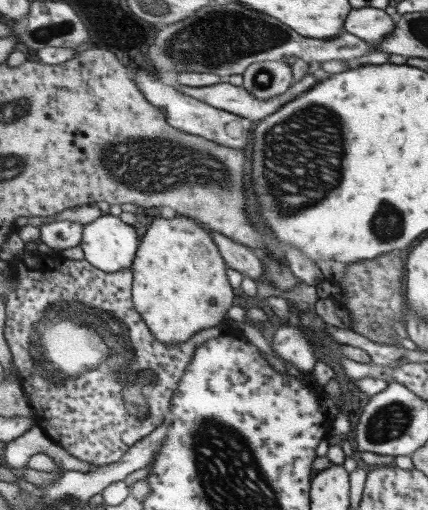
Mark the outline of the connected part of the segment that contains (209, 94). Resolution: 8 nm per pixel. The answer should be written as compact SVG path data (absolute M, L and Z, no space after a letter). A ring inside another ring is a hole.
M320 70L314 72L312 71L310 74L307 73L303 78L299 79L299 81L292 85L292 88L289 88L288 92L271 97L271 100L259 99L259 97L255 97L252 91L245 89L243 84L241 86L234 86L226 81L199 88L179 84L177 89L185 91L185 93L189 94L190 97L197 98L203 102L208 102L211 106L217 107L218 109L227 110L233 114L239 114L243 116L243 118L249 118L249 120L263 120L263 118L267 118L267 116L275 114L275 112L277 112L279 108L283 108L287 102L291 102L291 100L295 100L295 98L301 96L301 94L305 94L305 92L307 92L311 86L315 86L315 84L317 84L319 80L323 80L323 78L327 78L327 73ZM315 74L323 74L323 76L319 76L319 78L317 78Z

